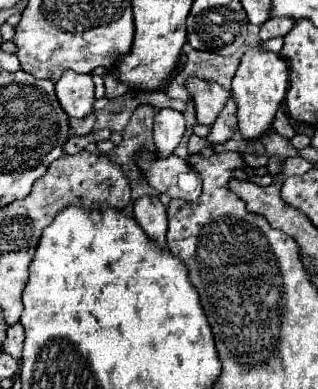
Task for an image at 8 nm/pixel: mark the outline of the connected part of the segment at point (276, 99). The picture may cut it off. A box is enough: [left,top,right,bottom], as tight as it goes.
[231,46,289,138]

